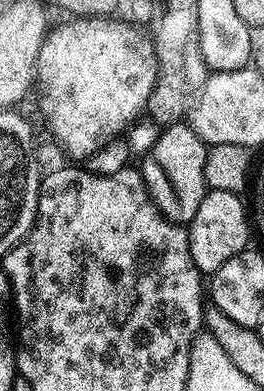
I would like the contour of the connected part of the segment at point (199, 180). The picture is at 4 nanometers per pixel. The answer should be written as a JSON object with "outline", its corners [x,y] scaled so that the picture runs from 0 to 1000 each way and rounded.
{"outline":[[[674,312],[614,325],[587,373],[530,402],[527,437],[564,488],[564,504],[587,527],[655,573],[712,578],[739,558],[739,537],[754,537],[754,517],[769,517],[780,496],[769,455],[769,414],[784,414],[792,379],[739,343],[712,315]]]}

